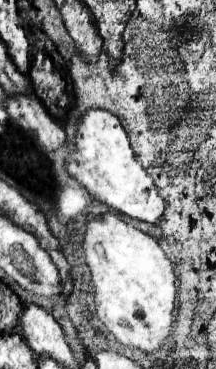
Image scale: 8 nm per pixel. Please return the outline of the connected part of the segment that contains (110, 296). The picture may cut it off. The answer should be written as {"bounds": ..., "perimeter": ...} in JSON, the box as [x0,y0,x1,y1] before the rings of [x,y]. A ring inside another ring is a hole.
{"bounds":[82,212,176,352],"perimeter":[[[106,212],[86,224],[82,248],[92,274],[98,318],[120,344],[156,352],[170,334],[176,300],[174,270],[158,240],[126,224],[116,212]]]}

